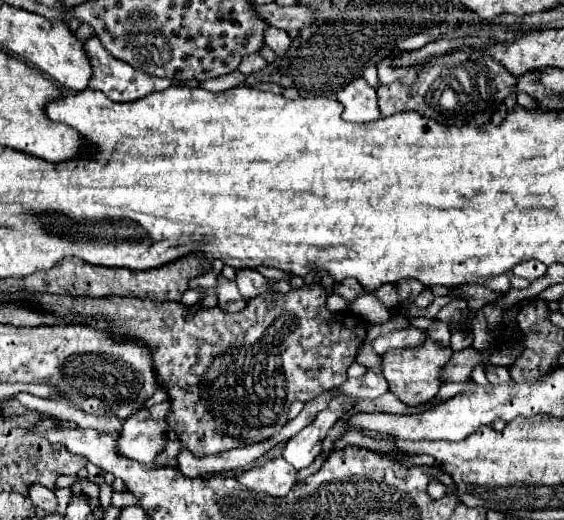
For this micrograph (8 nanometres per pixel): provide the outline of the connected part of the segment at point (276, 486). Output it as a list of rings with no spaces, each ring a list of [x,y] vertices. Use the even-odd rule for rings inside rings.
[[[276,457],[264,465],[240,473],[236,479],[248,489],[262,491],[272,497],[284,497],[296,485],[296,475],[298,471],[292,465],[288,465],[282,457]]]

